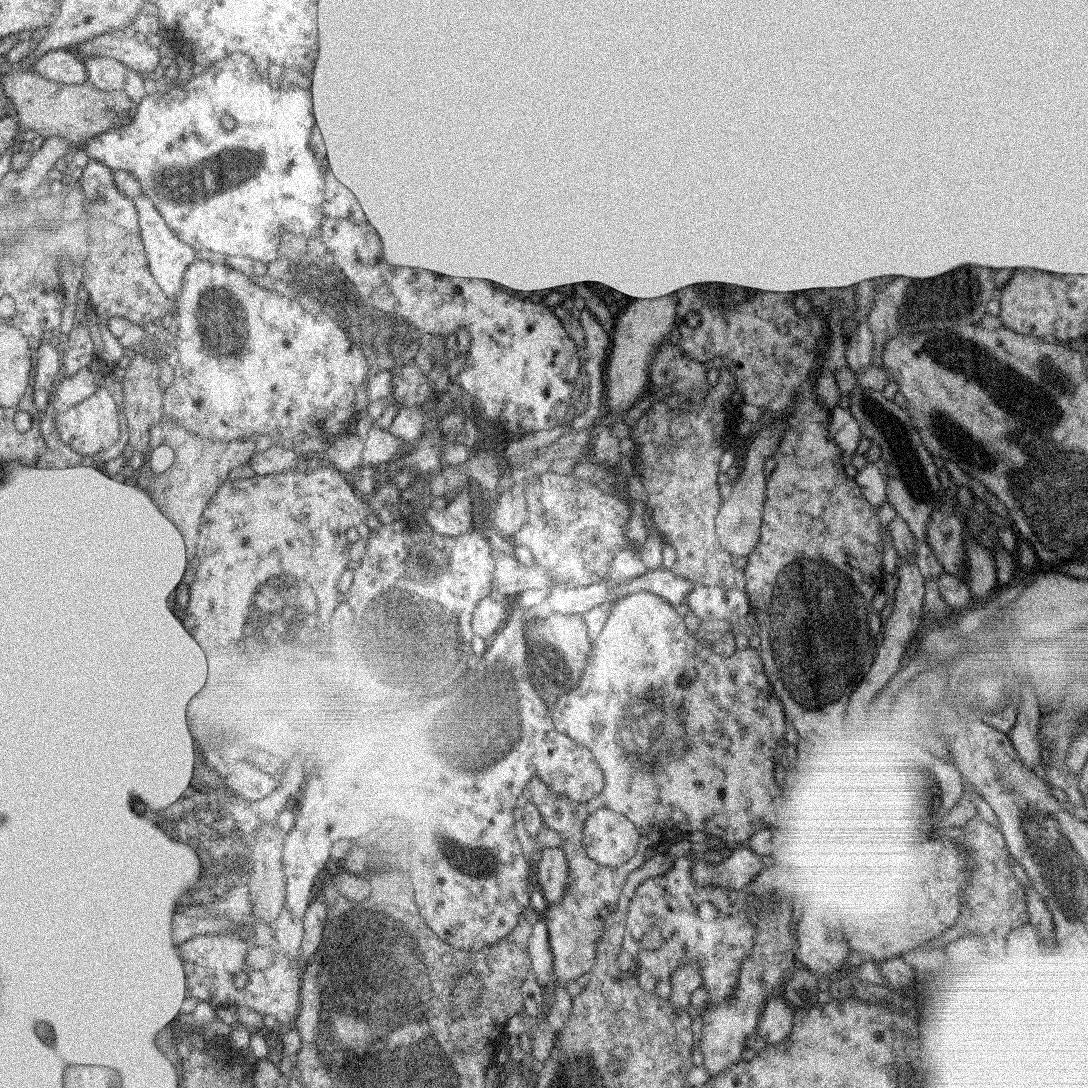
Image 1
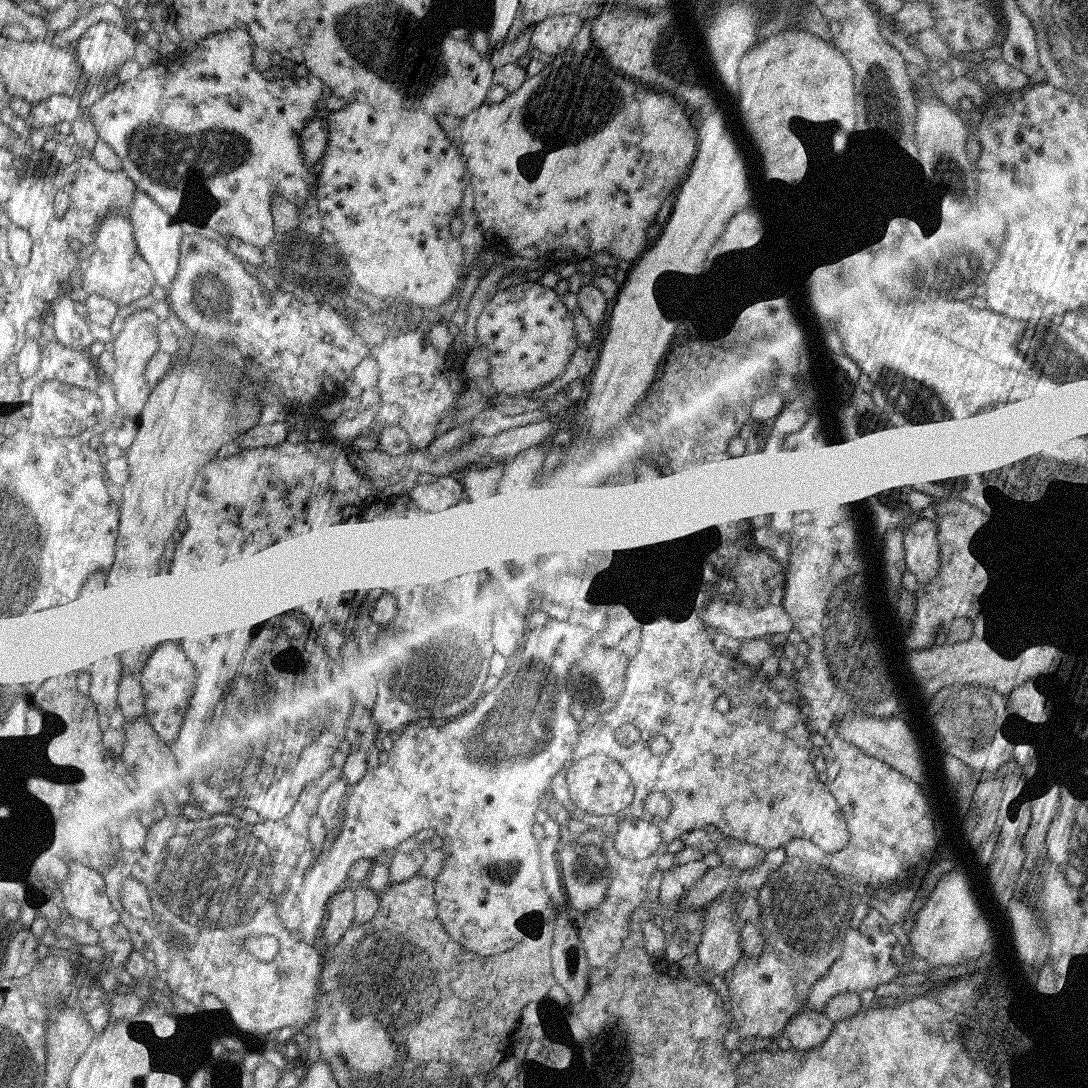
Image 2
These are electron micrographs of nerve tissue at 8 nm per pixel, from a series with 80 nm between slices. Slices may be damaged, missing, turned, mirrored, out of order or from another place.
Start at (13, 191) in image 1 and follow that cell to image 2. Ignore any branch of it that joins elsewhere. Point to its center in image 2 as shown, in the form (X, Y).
(208, 137)

